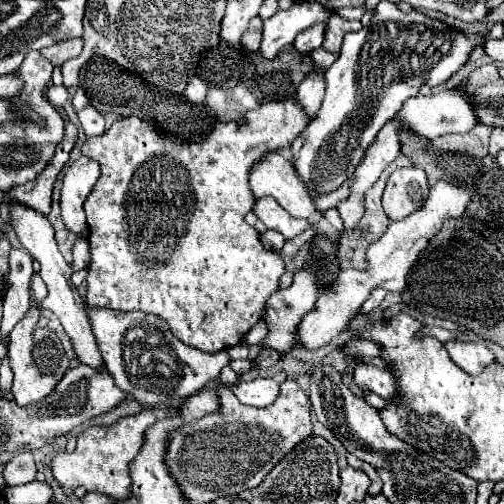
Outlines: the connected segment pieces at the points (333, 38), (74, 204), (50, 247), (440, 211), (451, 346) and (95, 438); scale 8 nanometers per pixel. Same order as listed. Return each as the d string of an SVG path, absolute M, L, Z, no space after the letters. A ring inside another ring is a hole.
M331 15L327 21L327 29L325 29L325 41L323 47L329 49L331 53L339 53L341 51L341 43L345 33L351 31L359 31L361 23L359 21L345 21L339 15Z
M81 155L65 173L63 191L61 191L61 213L65 225L77 235L87 227L83 203L91 193L93 185L97 183L99 173L101 167L97 165L97 161L85 155Z
M17 203L11 205L11 213L13 213L13 227L15 227L15 233L17 233L19 241L21 241L21 245L41 263L39 275L43 277L43 281L47 283L47 289L49 289L49 295L47 295L47 299L41 301L41 307L53 311L59 317L65 333L69 335L69 339L73 343L73 349L75 349L75 355L77 355L79 363L89 365L89 367L93 367L97 371L103 371L105 363L103 363L97 339L93 337L93 331L91 331L91 325L89 325L89 317L85 313L85 301L79 295L79 291L71 285L71 273L73 273L73 269L63 259L61 251L57 249L51 223L41 213L35 213L33 209L25 209L23 205L17 205Z
M447 181L435 183L435 187L429 193L429 199L425 201L425 207L415 211L413 215L401 219L401 221L391 221L387 231L381 235L381 239L373 241L367 247L367 269L363 271L351 271L351 269L341 269L337 277L333 279L331 287L319 295L315 307L303 317L299 325L299 343L303 343L307 349L319 349L325 343L329 343L335 335L339 335L345 325L355 317L357 309L361 303L369 297L369 293L375 287L381 287L385 291L403 291L405 287L405 277L413 263L419 257L419 251L427 245L427 241L441 229L441 225L449 217L461 217L471 201L471 197L477 193L477 189L459 189L453 187Z
M445 343L451 361L469 375L479 375L487 365L495 363L493 351L481 343Z
M177 407L171 409L145 409L139 415L125 417L109 427L89 427L77 437L77 449L73 453L59 453L53 459L53 475L59 485L73 489L73 487L85 487L87 491L97 491L107 497L125 497L131 491L131 477L129 477L129 461L135 459L135 455L141 449L143 443L143 431L153 425L153 421L173 417Z

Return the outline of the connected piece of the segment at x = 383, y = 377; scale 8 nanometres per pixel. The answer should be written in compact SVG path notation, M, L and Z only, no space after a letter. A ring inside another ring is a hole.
M359 363L355 365L355 383L371 393L381 395L383 399L399 399L397 379L393 377L393 373L385 373L385 369Z

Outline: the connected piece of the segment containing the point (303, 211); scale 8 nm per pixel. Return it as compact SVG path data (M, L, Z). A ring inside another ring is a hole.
M269 153L269 157L263 157L263 161L257 161L257 165L253 165L253 173L249 173L249 187L253 191L253 195L257 197L273 197L287 213L295 215L295 217L305 217L309 221L311 227L317 227L317 233L327 233L329 237L335 237L335 227L331 223L325 221L323 213L319 213L315 209L315 203L309 195L309 191L305 189L305 185L301 183L301 179L297 177L291 161L287 161L283 155L279 153Z

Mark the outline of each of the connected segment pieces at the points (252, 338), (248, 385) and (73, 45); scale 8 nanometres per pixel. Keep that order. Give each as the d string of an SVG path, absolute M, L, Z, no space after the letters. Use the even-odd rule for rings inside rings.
M259 321L259 323L249 331L249 335L245 337L245 341L247 341L249 345L257 345L261 339L265 339L265 335L267 335L267 325L265 325L263 321Z
M257 377L257 379L251 379L251 381L241 381L233 389L233 393L243 405L267 407L269 401L277 399L279 383L275 383L271 377Z
M69 39L65 43L57 43L57 45L41 49L41 55L47 57L53 65L63 65L67 59L77 57L81 49L83 49L83 39Z

